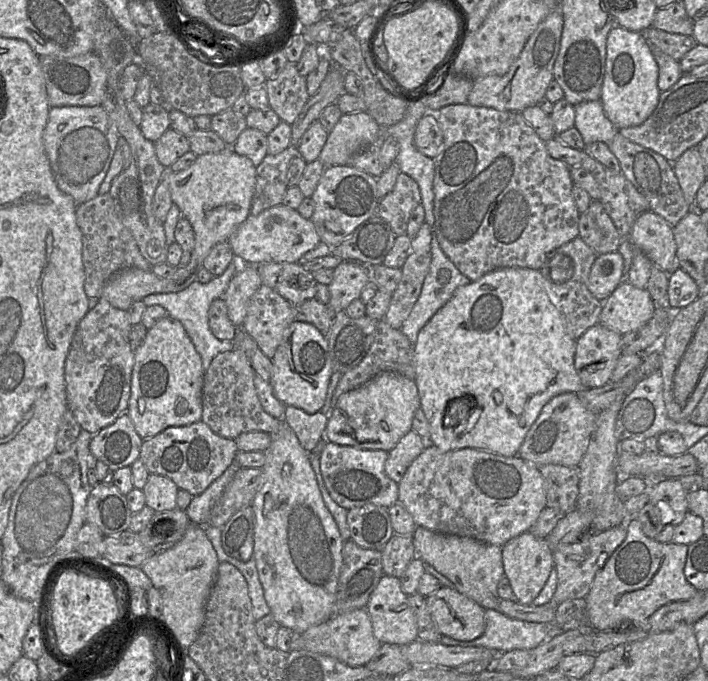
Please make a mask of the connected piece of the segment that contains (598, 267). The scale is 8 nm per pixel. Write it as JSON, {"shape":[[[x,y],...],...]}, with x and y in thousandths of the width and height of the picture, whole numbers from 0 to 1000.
{"shape":[[[873,369],[843,376],[831,410],[831,423],[840,438],[855,442],[880,414],[880,389]]]}

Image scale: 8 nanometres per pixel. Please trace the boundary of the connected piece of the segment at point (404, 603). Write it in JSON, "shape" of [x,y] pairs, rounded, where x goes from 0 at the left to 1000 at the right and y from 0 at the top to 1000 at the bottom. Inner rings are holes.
{"shape":[[[544,843],[523,872],[517,896],[523,905],[527,931],[540,946],[572,949],[589,938],[589,913],[575,878],[565,849]]]}

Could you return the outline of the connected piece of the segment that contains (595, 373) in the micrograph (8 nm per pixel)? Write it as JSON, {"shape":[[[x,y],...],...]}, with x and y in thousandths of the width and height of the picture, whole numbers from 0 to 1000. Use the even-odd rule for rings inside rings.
{"shape":[[[845,474],[814,502],[812,540],[829,570],[853,567],[879,523],[879,492]]]}

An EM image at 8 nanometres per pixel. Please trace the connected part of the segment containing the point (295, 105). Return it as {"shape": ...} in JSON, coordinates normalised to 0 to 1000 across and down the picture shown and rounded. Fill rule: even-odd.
{"shape":[[[407,91],[400,104],[374,122],[380,156],[397,178],[411,184],[436,147],[432,113],[422,109],[418,94]]]}

